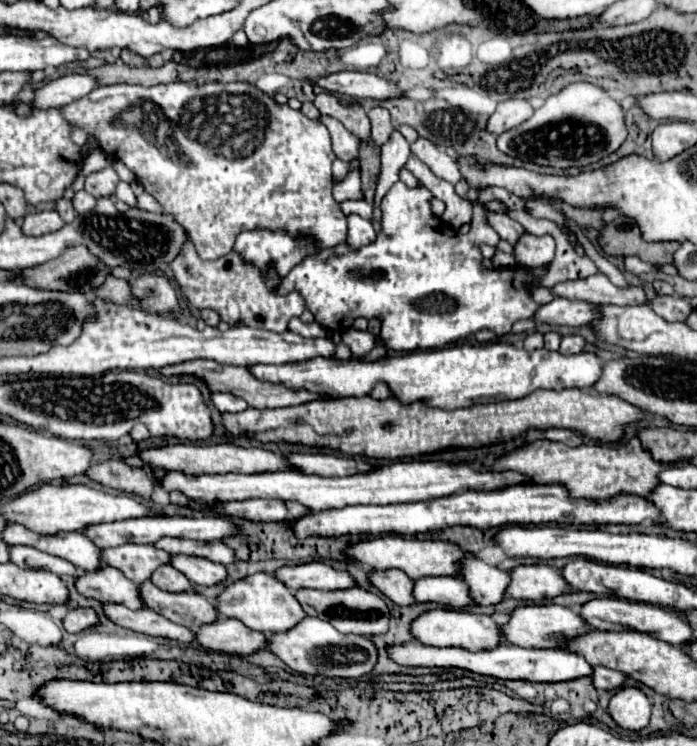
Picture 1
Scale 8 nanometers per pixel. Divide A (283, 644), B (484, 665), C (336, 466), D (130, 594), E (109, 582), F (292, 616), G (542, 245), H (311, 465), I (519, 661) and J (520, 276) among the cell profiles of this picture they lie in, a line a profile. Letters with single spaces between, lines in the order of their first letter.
A
B I
C H
D E
F
G
J

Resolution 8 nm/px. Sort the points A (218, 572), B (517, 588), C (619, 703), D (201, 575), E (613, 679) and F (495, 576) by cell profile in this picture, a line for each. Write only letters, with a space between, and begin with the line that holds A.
A D
B
C
E
F

